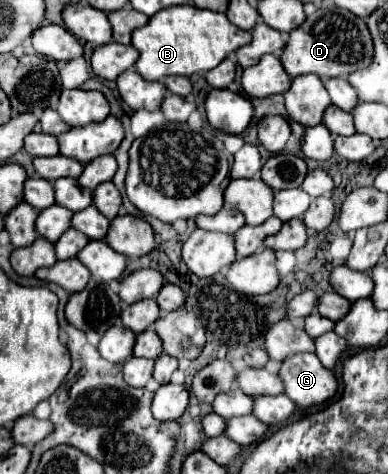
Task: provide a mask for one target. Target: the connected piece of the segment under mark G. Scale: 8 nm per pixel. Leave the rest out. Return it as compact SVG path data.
M295 353L285 357L277 375L285 387L283 393L301 409L323 403L337 391L333 371L325 369L315 353Z

